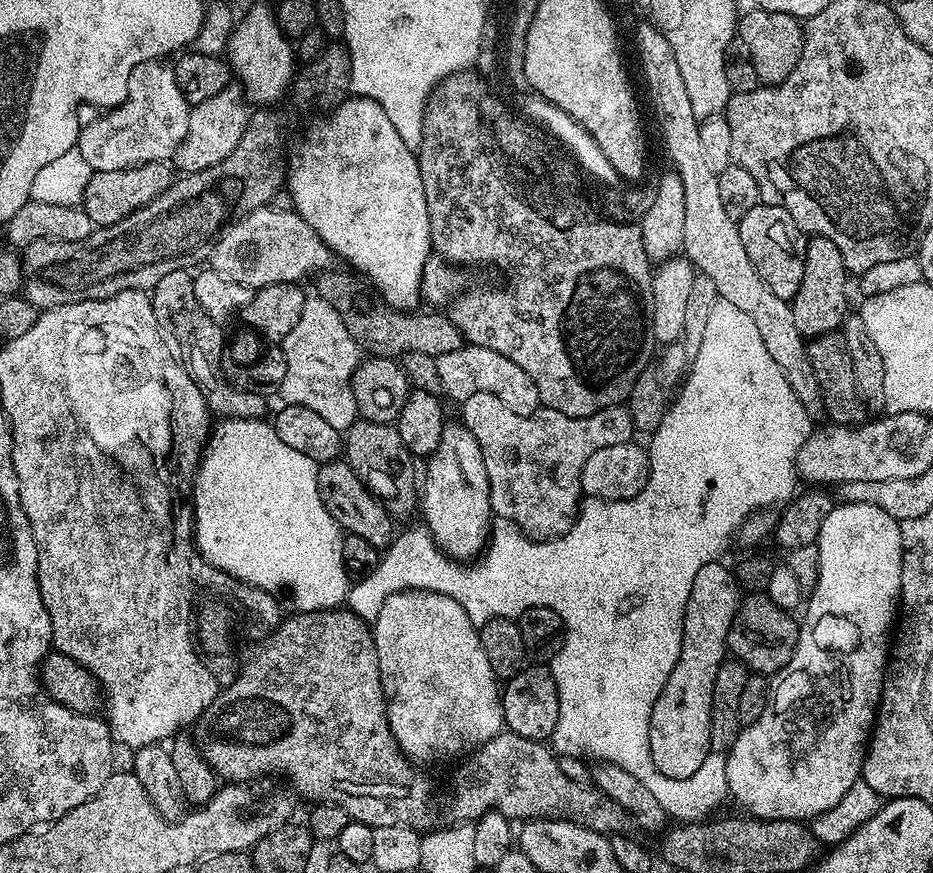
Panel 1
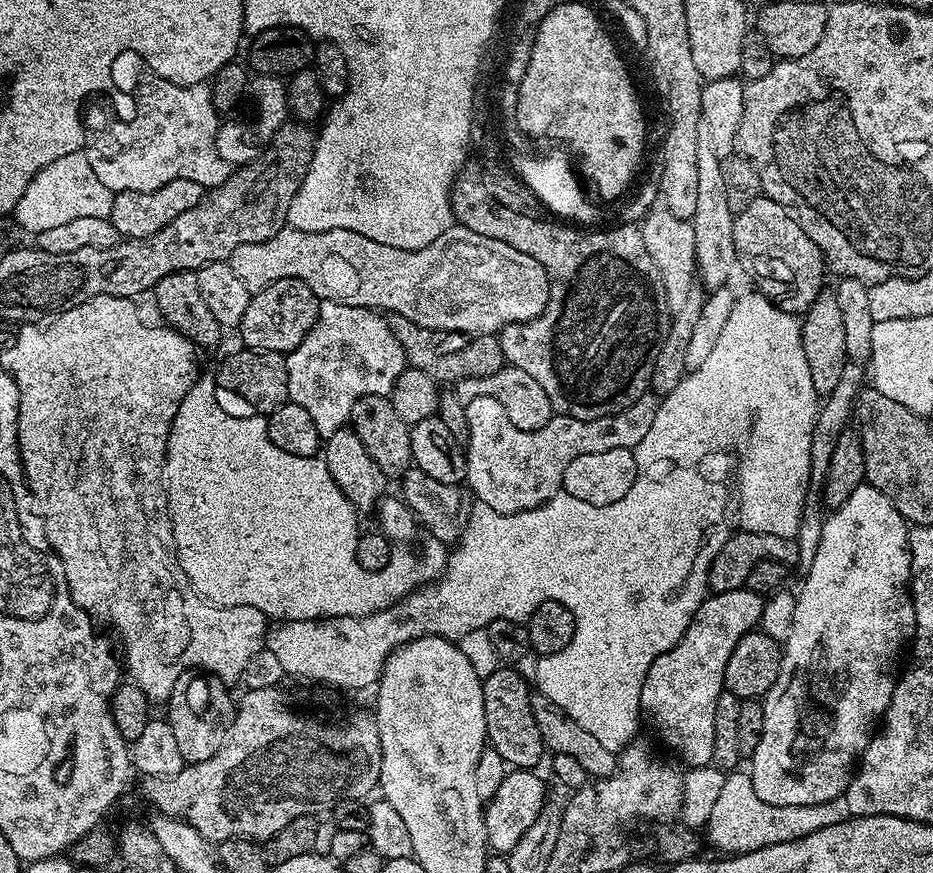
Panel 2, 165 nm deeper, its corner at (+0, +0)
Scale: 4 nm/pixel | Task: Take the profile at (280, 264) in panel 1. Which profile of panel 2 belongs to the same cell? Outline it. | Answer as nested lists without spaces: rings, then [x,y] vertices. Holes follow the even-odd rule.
[[[286,226],[274,234],[274,238],[266,238],[266,242],[238,246],[230,263],[234,274],[242,278],[249,290],[270,286],[270,282],[278,282],[278,278],[298,278],[306,282],[321,301],[333,300],[346,306],[383,310],[393,316],[410,318],[410,322],[430,330],[496,334],[511,324],[538,318],[548,305],[548,275],[530,254],[522,254],[522,250],[514,250],[514,246],[498,242],[498,238],[486,238],[486,234],[474,234],[474,230],[459,226],[449,228],[434,238],[430,246],[417,252],[374,242],[374,238],[354,234],[354,230],[307,232]]]

